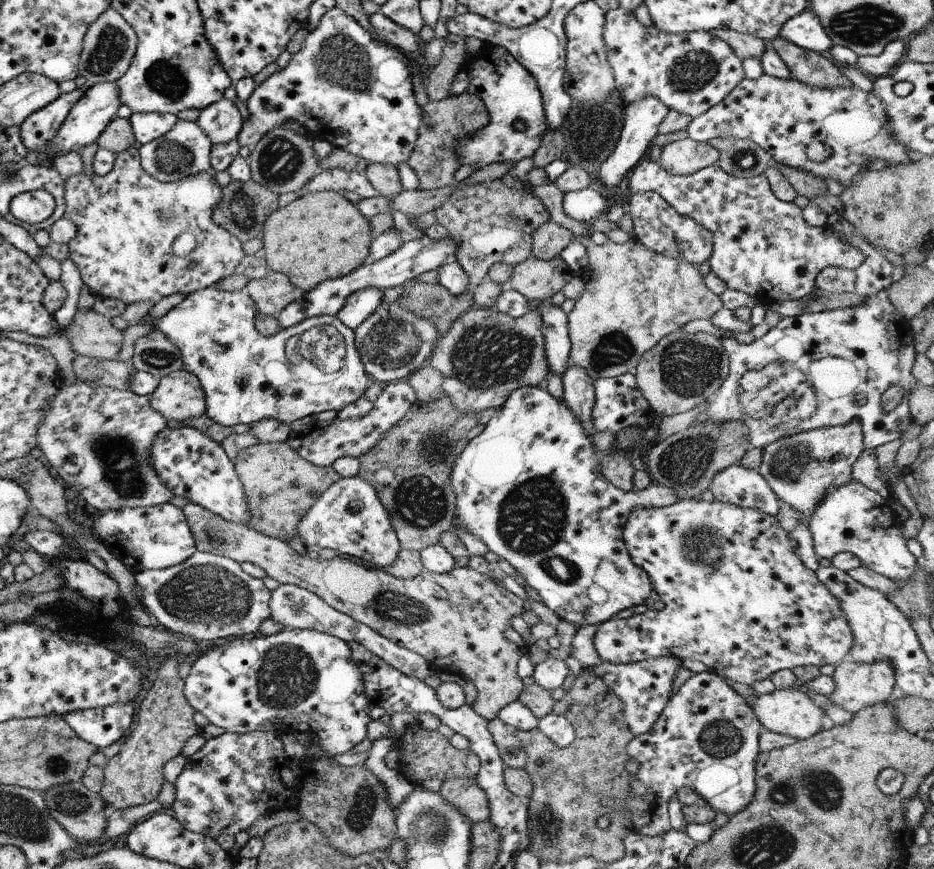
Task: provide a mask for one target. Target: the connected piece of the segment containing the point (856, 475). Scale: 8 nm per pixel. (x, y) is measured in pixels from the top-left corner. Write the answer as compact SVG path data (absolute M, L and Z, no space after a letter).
M864 449L852 467L852 480L863 484L869 490L878 493L887 502L899 502L889 488L879 478L878 465L873 449Z

